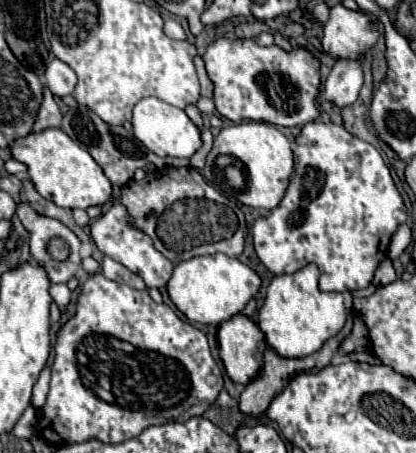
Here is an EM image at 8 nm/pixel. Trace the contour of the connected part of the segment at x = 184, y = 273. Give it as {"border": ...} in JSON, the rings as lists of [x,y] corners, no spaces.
{"border":[[[221,252],[213,256],[199,256],[175,266],[167,284],[173,304],[191,320],[199,324],[221,324],[235,314],[241,314],[247,302],[259,292],[261,278],[255,270],[243,264],[239,258],[225,256]]]}

